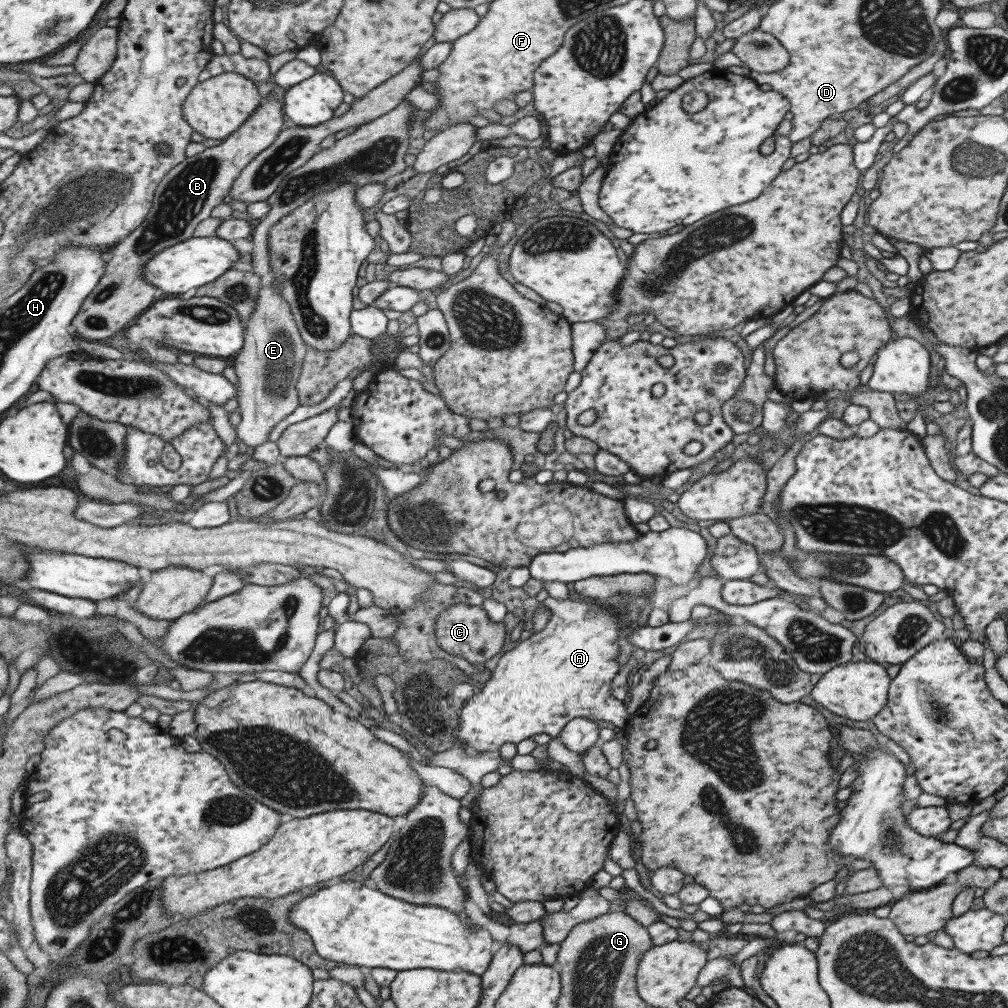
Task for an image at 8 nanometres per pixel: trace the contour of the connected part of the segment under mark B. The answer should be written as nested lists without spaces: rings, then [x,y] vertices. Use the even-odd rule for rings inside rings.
[[[274,90],[271,91],[269,97],[263,98],[258,104],[258,107],[247,117],[247,120],[235,132],[224,138],[223,141],[213,147],[204,149],[201,153],[191,157],[185,157],[185,160],[179,164],[173,165],[169,172],[161,178],[159,184],[155,187],[152,196],[152,203],[146,218],[142,224],[131,231],[127,236],[124,236],[119,242],[111,246],[104,275],[98,280],[98,283],[91,289],[90,294],[86,296],[79,307],[79,312],[73,317],[70,324],[70,332],[77,334],[79,338],[88,341],[98,341],[103,338],[109,338],[115,333],[120,333],[128,325],[133,322],[146,308],[155,300],[156,288],[144,281],[142,275],[143,265],[161,252],[164,248],[183,242],[192,237],[193,231],[198,222],[205,220],[211,214],[211,210],[221,203],[225,196],[230,194],[230,188],[242,168],[259,154],[264,148],[270,146],[279,134],[279,131],[284,128],[282,104],[278,99],[274,98]]]

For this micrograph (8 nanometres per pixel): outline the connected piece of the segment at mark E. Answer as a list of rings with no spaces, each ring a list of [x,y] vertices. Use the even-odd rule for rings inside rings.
[[[280,276],[263,280],[254,311],[246,320],[242,347],[233,360],[237,377],[236,410],[240,416],[236,438],[247,447],[255,448],[269,441],[271,430],[298,407],[294,386],[308,346],[301,340],[288,306],[280,297],[280,280]]]

